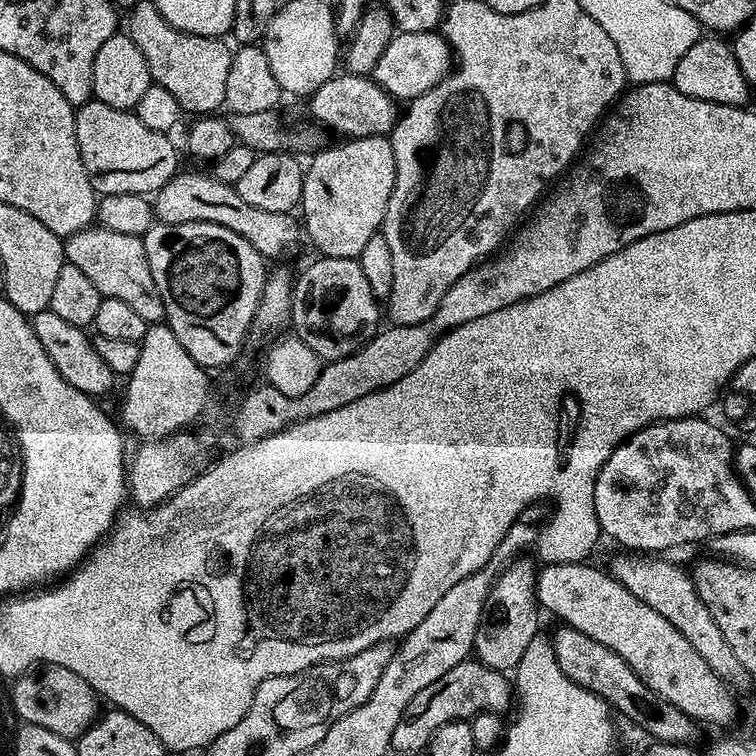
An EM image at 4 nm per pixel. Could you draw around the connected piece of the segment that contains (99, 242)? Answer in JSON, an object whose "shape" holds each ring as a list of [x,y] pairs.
{"shape":[[[89,226],[64,240],[64,259],[78,266],[78,270],[82,270],[82,274],[86,274],[86,278],[98,286],[101,297],[134,306],[134,310],[138,310],[149,325],[165,319],[164,303],[158,294],[154,274],[150,274],[150,262],[146,258],[146,246],[141,237],[122,234],[103,226]]]}

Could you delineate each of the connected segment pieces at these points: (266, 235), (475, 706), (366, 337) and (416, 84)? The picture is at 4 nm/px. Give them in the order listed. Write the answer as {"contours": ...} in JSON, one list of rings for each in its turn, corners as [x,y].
{"contours":[[[[183,172],[173,176],[172,181],[162,192],[164,212],[168,215],[165,216],[167,223],[214,222],[218,226],[226,226],[250,241],[261,256],[269,261],[280,260],[283,256],[292,256],[299,250],[302,228],[301,225],[300,228],[296,225],[295,215],[258,210],[258,206],[250,206],[250,202],[241,198],[239,191],[233,185],[215,180],[211,174],[202,176]]],[[[475,658],[463,660],[458,666],[454,666],[454,670],[450,670],[450,674],[442,674],[438,682],[414,694],[414,702],[406,706],[398,726],[394,726],[390,741],[391,751],[423,753],[432,740],[432,735],[442,726],[446,726],[446,722],[471,721],[480,712],[503,713],[504,707],[508,703],[511,705],[513,700],[514,688],[505,673],[493,672]]],[[[316,258],[295,281],[292,290],[291,327],[296,327],[299,343],[310,346],[325,361],[340,360],[359,352],[376,335],[382,316],[381,301],[370,288],[359,259]]],[[[439,31],[400,32],[393,35],[385,44],[382,58],[378,58],[371,79],[375,80],[381,88],[385,88],[397,101],[411,102],[441,84],[453,64],[453,49]]]]}

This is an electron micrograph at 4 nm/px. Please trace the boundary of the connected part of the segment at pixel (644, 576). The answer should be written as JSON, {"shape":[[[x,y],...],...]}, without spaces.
{"shape":[[[620,554],[610,567],[610,575],[619,584],[626,586],[632,594],[640,601],[646,602],[652,609],[662,614],[691,645],[699,652],[708,654],[715,653],[715,645],[721,632],[709,612],[709,608],[698,595],[696,585],[693,583],[691,575],[684,572],[680,567],[664,560],[658,556],[648,554]]]}

